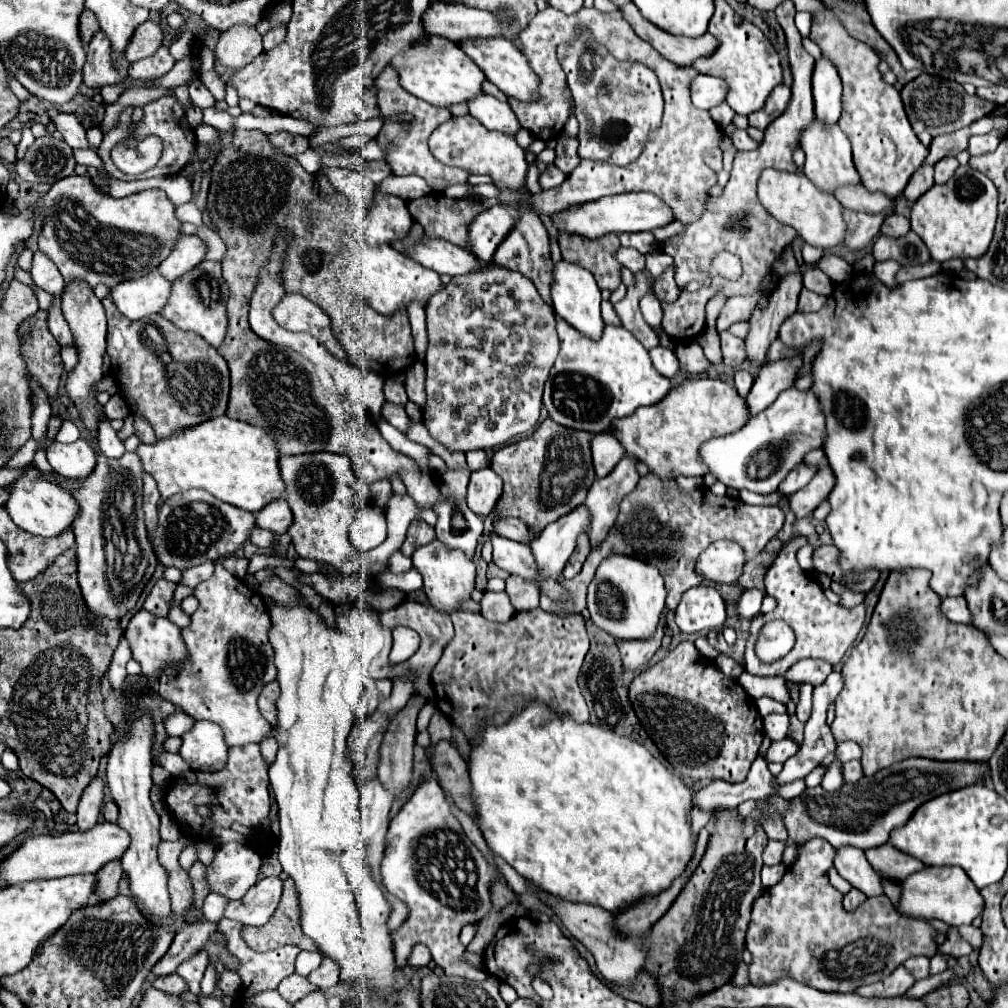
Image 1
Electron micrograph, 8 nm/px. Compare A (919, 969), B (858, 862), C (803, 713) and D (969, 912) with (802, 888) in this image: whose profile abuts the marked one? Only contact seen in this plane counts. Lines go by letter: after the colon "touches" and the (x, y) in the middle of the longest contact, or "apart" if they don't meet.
A: touches (916, 956)
B: touches (833, 858)
C: apart
D: touches (908, 918)

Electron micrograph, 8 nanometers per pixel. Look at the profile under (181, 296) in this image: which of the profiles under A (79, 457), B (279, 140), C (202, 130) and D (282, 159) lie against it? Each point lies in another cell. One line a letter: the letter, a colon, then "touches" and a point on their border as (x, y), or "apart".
A: apart
B: apart
C: apart
D: touches (226, 302)

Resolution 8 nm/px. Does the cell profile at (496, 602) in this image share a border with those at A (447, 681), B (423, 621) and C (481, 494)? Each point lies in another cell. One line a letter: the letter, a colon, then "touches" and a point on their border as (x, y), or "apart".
A: touches (494, 620)
B: apart
C: apart

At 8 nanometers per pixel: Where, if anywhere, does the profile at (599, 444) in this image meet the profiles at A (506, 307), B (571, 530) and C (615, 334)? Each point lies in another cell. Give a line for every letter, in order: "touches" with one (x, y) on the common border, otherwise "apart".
A: apart
B: apart
C: touches (599, 432)

